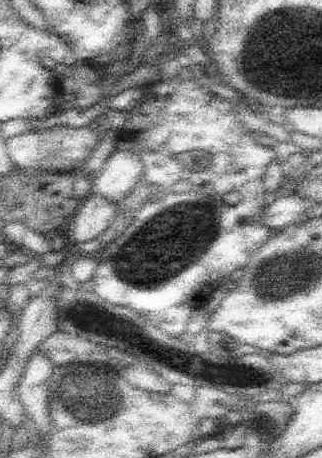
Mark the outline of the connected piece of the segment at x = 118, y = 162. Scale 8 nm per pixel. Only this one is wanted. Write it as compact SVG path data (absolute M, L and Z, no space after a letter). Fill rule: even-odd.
M131 149L115 150L111 152L109 159L103 165L97 178L93 178L93 190L95 194L105 196L116 205L127 197L127 194L144 178L145 169L142 157Z

